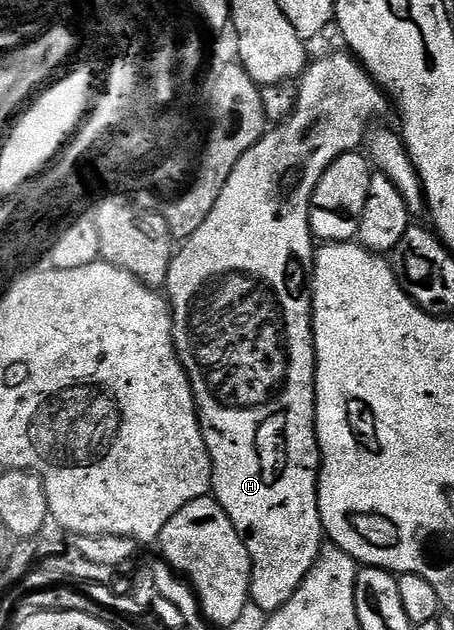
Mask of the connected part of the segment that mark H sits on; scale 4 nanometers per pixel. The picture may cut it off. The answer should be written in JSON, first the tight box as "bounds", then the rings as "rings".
{"bounds":[164,50,391,613],"rings":[[[344,50],[334,55],[325,55],[306,66],[300,76],[297,88],[297,103],[293,106],[293,114],[286,117],[285,122],[276,124],[266,130],[264,137],[255,144],[243,157],[239,157],[239,165],[231,173],[227,185],[223,185],[223,193],[219,193],[219,201],[215,201],[215,209],[207,216],[207,221],[199,225],[196,233],[180,244],[169,267],[169,276],[165,278],[164,290],[167,302],[173,312],[173,349],[177,359],[183,365],[187,377],[191,381],[193,396],[197,402],[197,416],[201,422],[203,441],[207,445],[207,453],[213,462],[212,498],[231,517],[231,525],[235,525],[235,533],[247,545],[247,553],[251,557],[253,572],[249,582],[249,598],[252,606],[264,613],[278,611],[291,597],[311,573],[315,561],[319,557],[323,540],[326,538],[321,526],[321,514],[317,504],[317,481],[321,477],[321,450],[317,444],[317,354],[313,344],[313,256],[315,240],[313,230],[309,227],[309,198],[313,196],[315,185],[319,185],[319,177],[331,166],[339,156],[348,151],[357,151],[366,142],[367,132],[371,124],[385,110],[390,110],[391,103],[377,82],[369,76],[368,71],[357,62],[352,54]]]}

